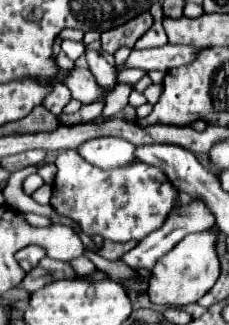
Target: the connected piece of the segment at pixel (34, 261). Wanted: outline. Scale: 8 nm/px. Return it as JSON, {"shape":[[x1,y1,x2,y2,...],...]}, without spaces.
{"shape":[[28,245,28,247,22,247,20,251,16,251,16,261,20,263,20,267,24,271,30,271,32,267,38,265,38,261,44,255,46,255,46,251,40,245]]}

